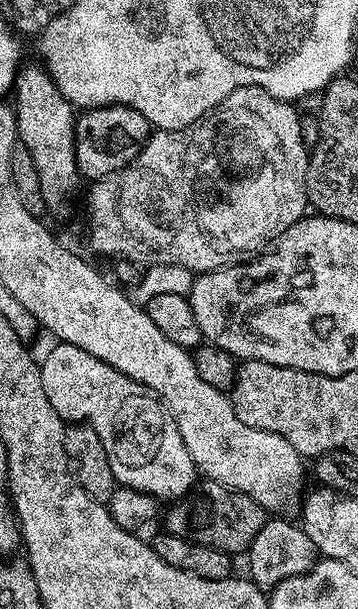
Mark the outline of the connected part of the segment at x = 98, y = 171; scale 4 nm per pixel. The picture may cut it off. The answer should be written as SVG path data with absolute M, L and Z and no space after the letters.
M108 104L105 108L90 108L76 117L77 169L86 181L102 180L127 166L149 141L151 126L139 110L124 108L121 104Z

